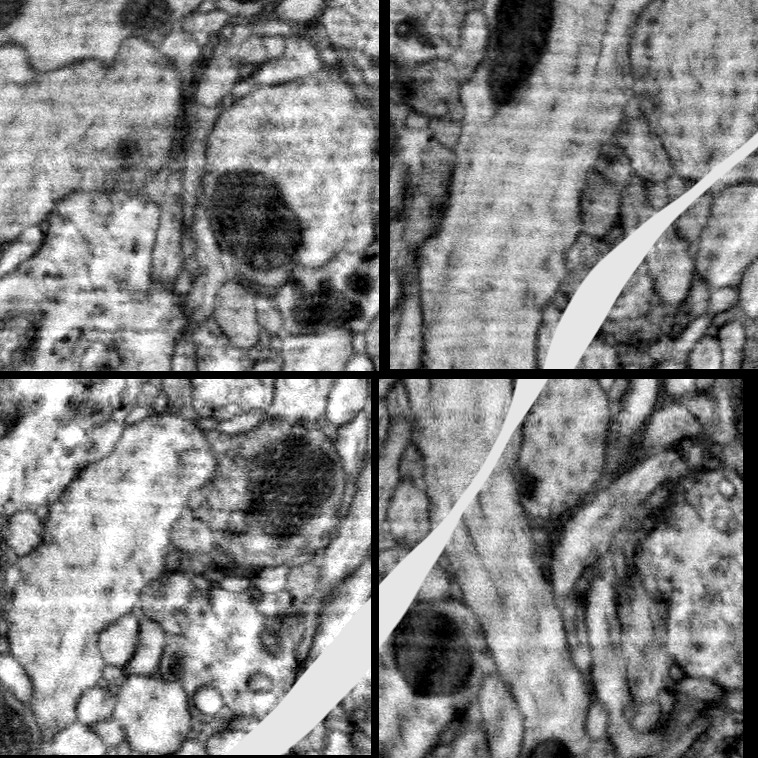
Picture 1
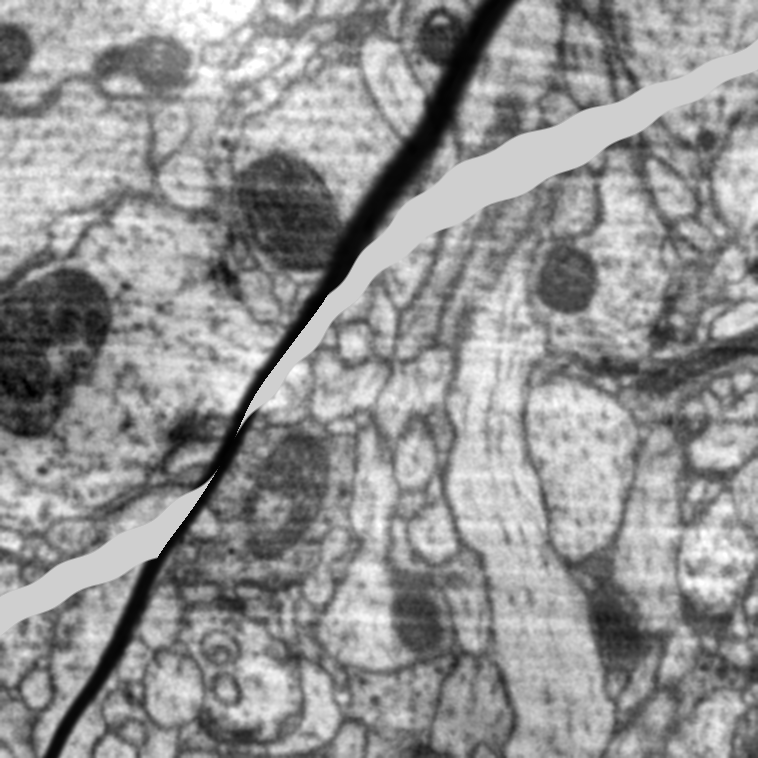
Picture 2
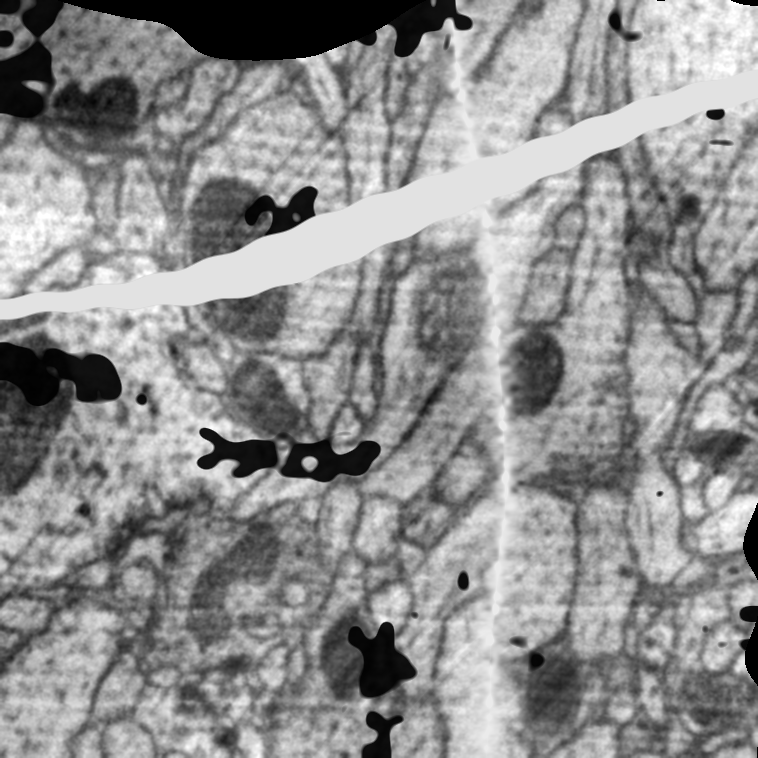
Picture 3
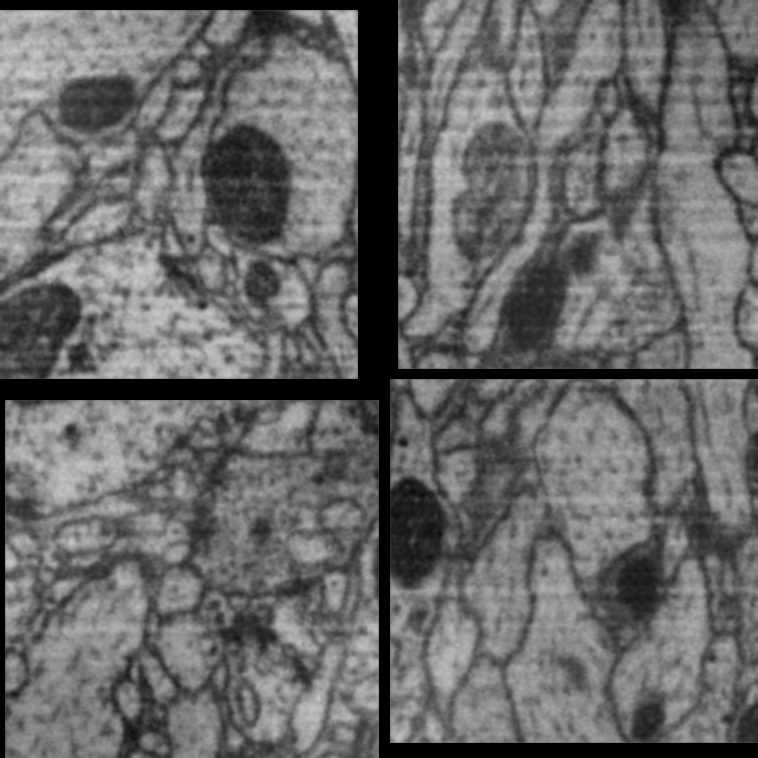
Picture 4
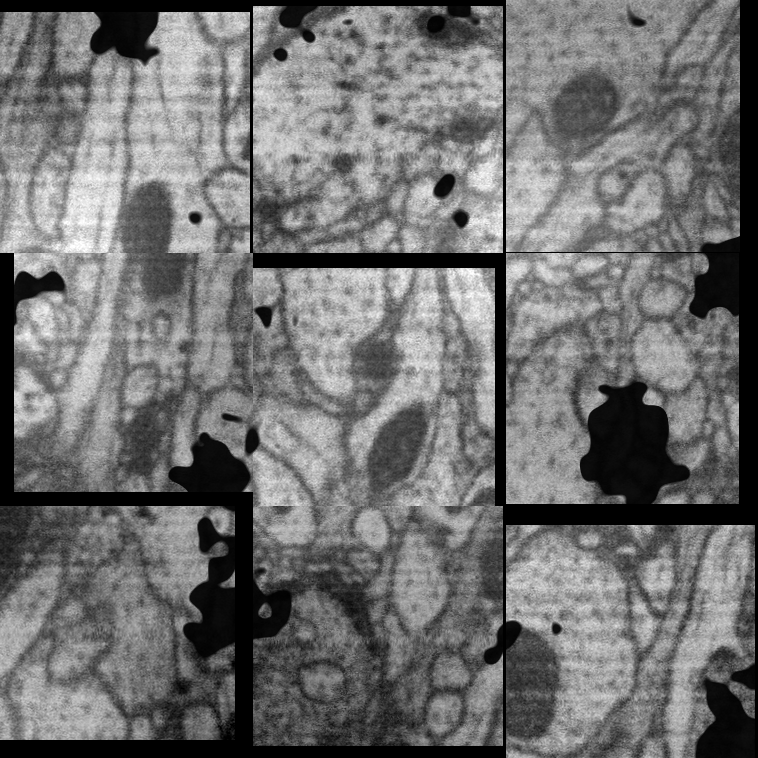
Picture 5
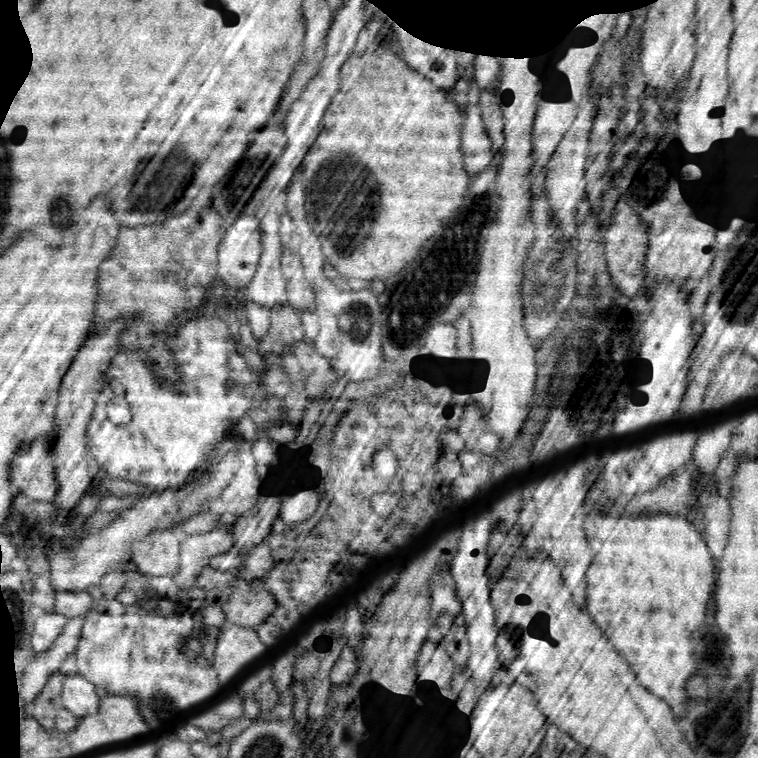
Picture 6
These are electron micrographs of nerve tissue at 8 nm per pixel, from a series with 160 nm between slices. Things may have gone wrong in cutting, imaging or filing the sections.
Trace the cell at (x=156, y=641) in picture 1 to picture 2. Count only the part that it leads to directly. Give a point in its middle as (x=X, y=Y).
(x=158, y=628)

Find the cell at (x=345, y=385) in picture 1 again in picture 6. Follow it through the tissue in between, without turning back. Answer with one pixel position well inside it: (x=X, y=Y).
(x=440, y=344)

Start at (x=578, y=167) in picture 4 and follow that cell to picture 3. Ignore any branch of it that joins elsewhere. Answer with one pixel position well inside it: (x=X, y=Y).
(x=544, y=301)

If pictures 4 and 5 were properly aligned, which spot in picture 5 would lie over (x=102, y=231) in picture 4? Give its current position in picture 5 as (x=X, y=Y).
(x=611, y=220)

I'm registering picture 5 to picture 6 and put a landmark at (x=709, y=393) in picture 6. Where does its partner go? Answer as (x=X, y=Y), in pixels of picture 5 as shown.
(x=106, y=542)

